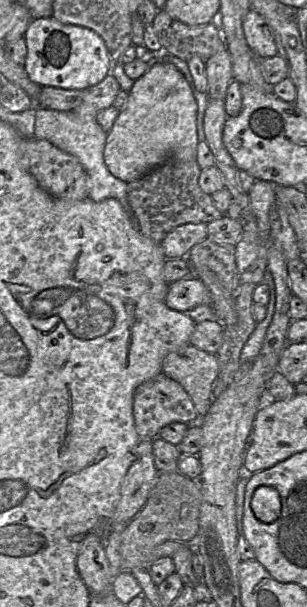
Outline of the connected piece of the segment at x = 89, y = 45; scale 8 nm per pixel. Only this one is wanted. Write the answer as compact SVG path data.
M53 18L32 20L24 34L27 55L24 68L30 80L42 87L85 90L100 83L110 72L110 57L104 40L95 31L72 24L63 24Z

